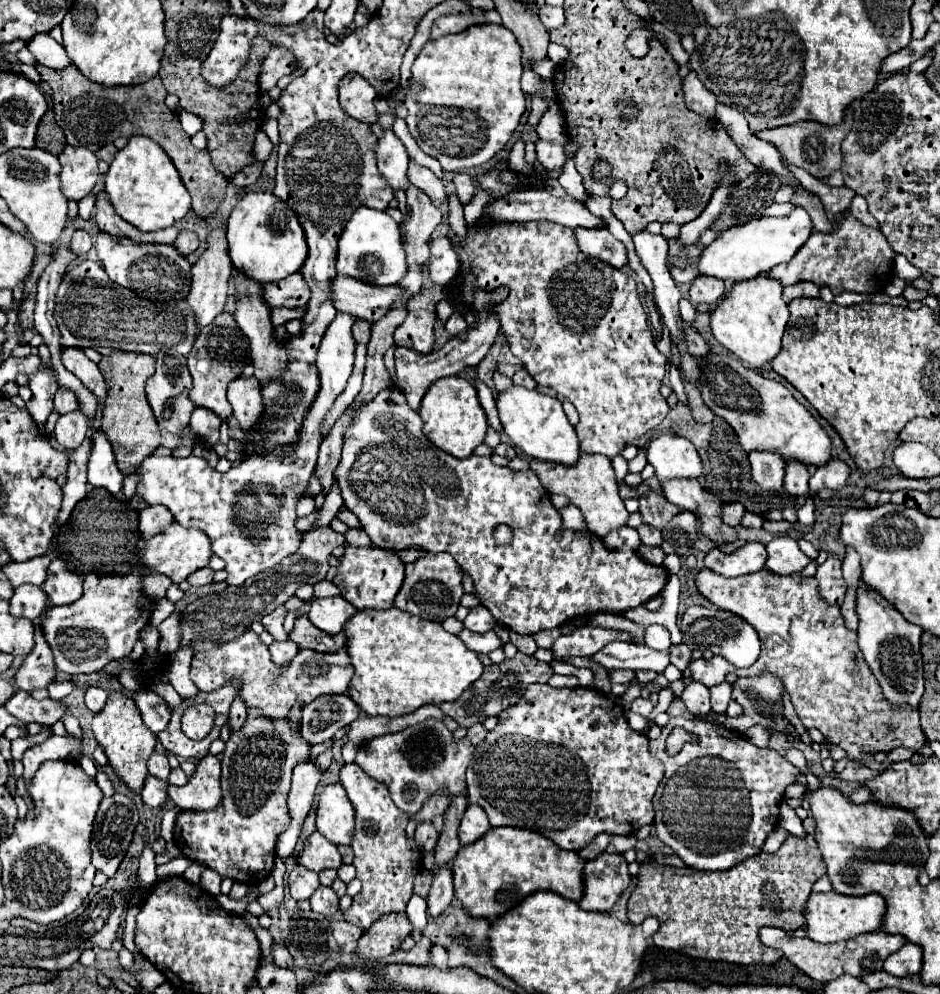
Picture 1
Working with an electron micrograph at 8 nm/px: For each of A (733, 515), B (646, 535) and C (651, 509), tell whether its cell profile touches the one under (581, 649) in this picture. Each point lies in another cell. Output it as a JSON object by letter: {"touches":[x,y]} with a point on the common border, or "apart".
{"A":"apart","B":"apart","C":"apart"}

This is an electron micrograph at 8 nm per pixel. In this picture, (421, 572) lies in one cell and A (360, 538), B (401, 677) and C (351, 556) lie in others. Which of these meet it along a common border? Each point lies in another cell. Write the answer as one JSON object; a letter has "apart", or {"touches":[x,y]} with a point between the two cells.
{"A":"apart","B":{"touches":[417,615]},"C":{"touches":[401,585]}}

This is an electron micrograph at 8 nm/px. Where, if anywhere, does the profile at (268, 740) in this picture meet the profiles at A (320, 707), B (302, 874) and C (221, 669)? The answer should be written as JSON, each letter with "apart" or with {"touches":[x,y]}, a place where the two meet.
{"A":{"touches":[302,737]},"B":"apart","C":{"touches":[266,717]}}

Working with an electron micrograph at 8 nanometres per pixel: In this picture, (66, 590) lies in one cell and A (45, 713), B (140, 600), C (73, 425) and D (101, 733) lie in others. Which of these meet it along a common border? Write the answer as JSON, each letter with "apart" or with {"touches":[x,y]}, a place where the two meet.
{"A":"apart","B":{"touches":[72,601]},"C":"apart","D":"apart"}

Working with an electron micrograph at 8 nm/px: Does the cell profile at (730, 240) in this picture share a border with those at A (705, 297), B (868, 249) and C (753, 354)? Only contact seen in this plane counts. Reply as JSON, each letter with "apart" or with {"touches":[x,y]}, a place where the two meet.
{"A":{"touches":[713,277]},"B":{"touches":[793,256]},"C":{"touches":[748,279]}}

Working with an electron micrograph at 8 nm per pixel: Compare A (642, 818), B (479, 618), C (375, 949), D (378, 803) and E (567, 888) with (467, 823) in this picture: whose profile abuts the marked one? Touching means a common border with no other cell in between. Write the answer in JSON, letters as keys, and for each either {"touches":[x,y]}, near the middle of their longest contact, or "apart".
{"A":{"touches":[484,812]},"B":"apart","C":"apart","D":"apart","E":{"touches":[479,838]}}

